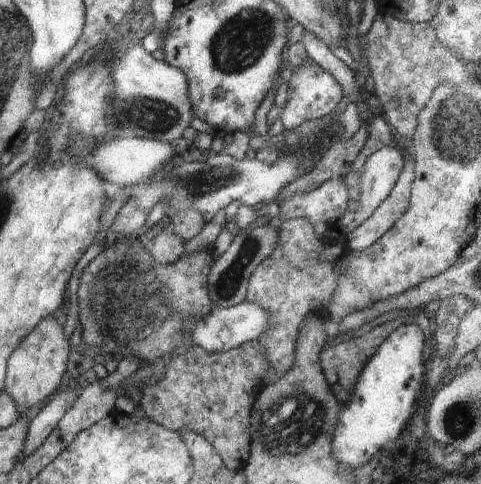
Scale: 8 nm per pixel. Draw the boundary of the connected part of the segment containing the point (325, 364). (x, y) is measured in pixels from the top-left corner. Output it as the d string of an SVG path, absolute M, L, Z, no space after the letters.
M396 319L388 321L385 324L380 324L368 332L364 332L362 336L356 337L355 334L348 334L340 340L336 340L337 345L321 350L320 366L323 368L323 373L327 379L328 386L332 386L332 390L336 390L336 398L340 404L346 404L346 400L352 396L354 392L354 384L358 374L362 372L362 368L366 366L366 362L370 361L372 356L375 356L377 350L382 346L383 342L399 328L404 325L404 319Z

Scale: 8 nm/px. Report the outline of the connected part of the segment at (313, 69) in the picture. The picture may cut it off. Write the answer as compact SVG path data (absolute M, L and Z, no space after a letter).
M312 60L298 69L289 71L287 85L289 88L288 99L285 107L282 108L280 120L282 120L284 128L288 130L300 126L305 121L312 123L314 119L330 114L342 100L343 88L339 85L338 80L330 71L324 70Z

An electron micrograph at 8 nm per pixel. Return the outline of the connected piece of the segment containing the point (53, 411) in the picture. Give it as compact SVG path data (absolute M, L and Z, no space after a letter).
M73 389L67 392L61 392L56 395L48 404L36 414L31 421L30 430L28 430L25 448L21 458L30 456L47 439L47 436L54 430L54 427L60 422L63 414L72 406Z

